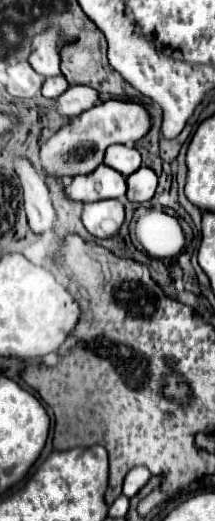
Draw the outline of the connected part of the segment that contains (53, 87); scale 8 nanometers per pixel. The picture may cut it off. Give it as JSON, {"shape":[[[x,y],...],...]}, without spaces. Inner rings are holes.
{"shape":[[[58,75],[58,77],[48,77],[48,79],[44,81],[44,85],[42,85],[42,95],[48,97],[48,99],[56,99],[56,97],[62,95],[68,87],[70,87],[70,85],[68,85],[66,77],[62,77],[62,75]]]}

